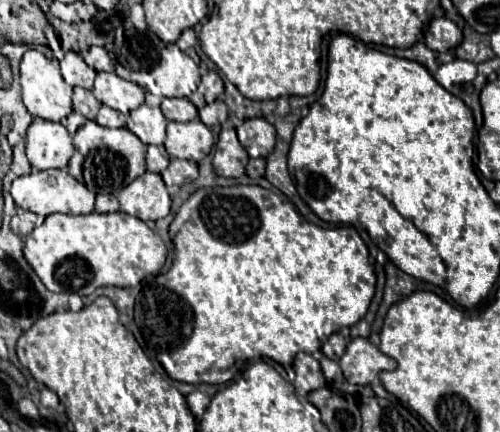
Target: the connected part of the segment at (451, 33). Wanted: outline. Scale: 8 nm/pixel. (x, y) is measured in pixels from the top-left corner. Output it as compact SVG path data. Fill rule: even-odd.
M434 18L426 28L426 46L436 52L446 52L462 42L460 28L450 18Z

